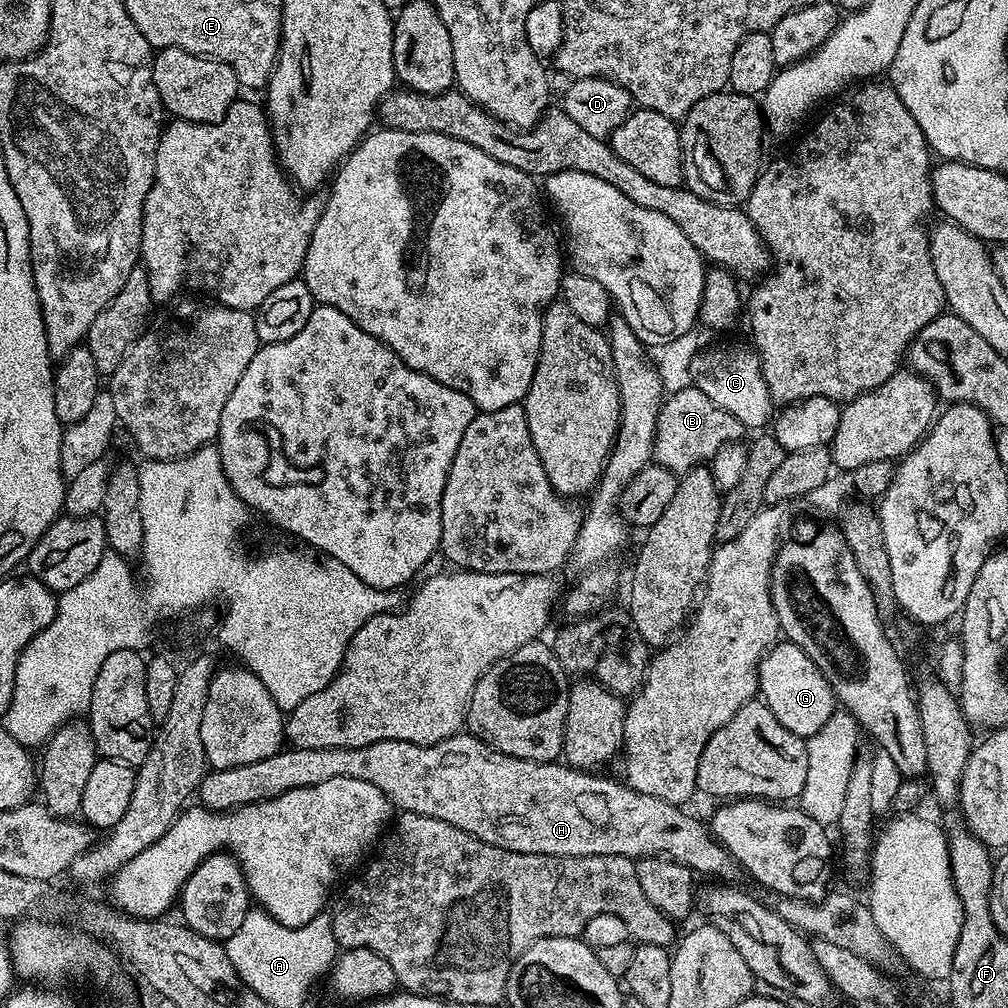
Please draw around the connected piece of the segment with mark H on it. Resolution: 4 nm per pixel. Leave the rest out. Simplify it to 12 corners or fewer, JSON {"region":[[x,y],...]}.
{"region":[[467,730],[205,771],[212,812],[358,778],[400,812],[547,856],[736,882],[683,807]]}

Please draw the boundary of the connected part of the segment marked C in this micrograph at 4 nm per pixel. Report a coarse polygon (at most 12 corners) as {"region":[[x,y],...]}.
{"region":[[703,349],[689,376],[745,429],[771,421],[760,357]]}

